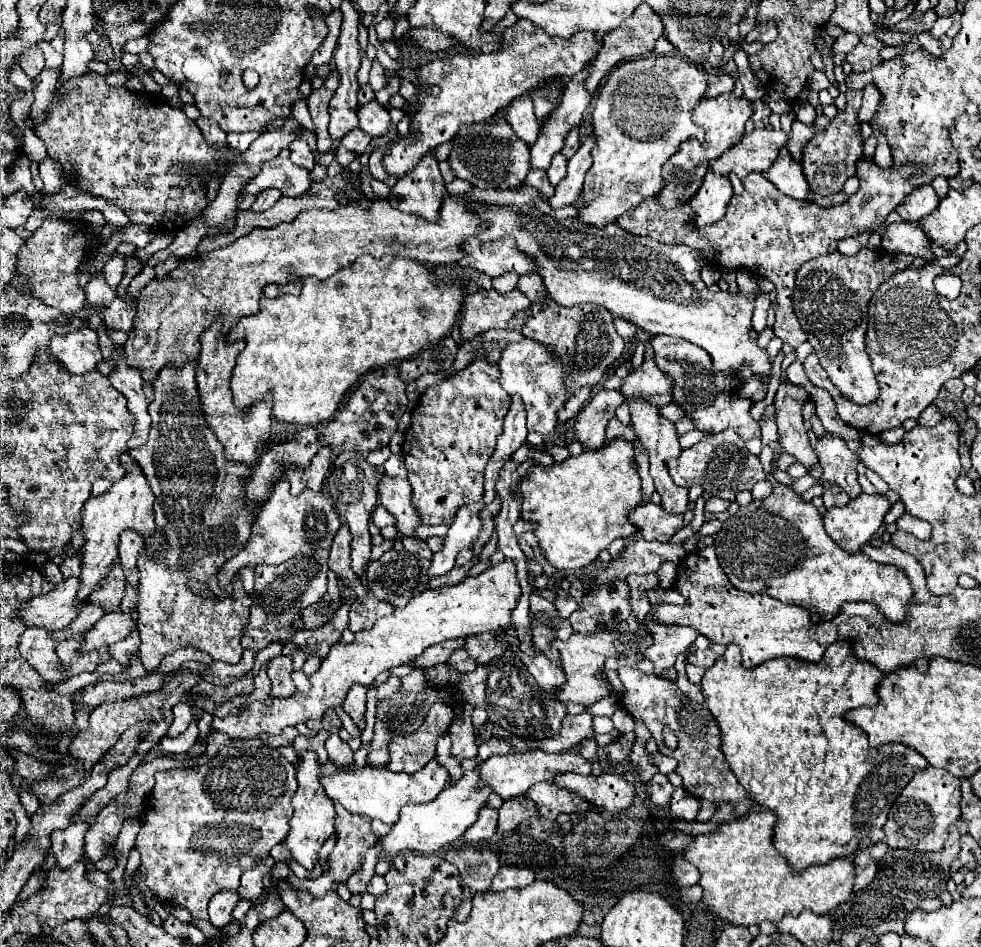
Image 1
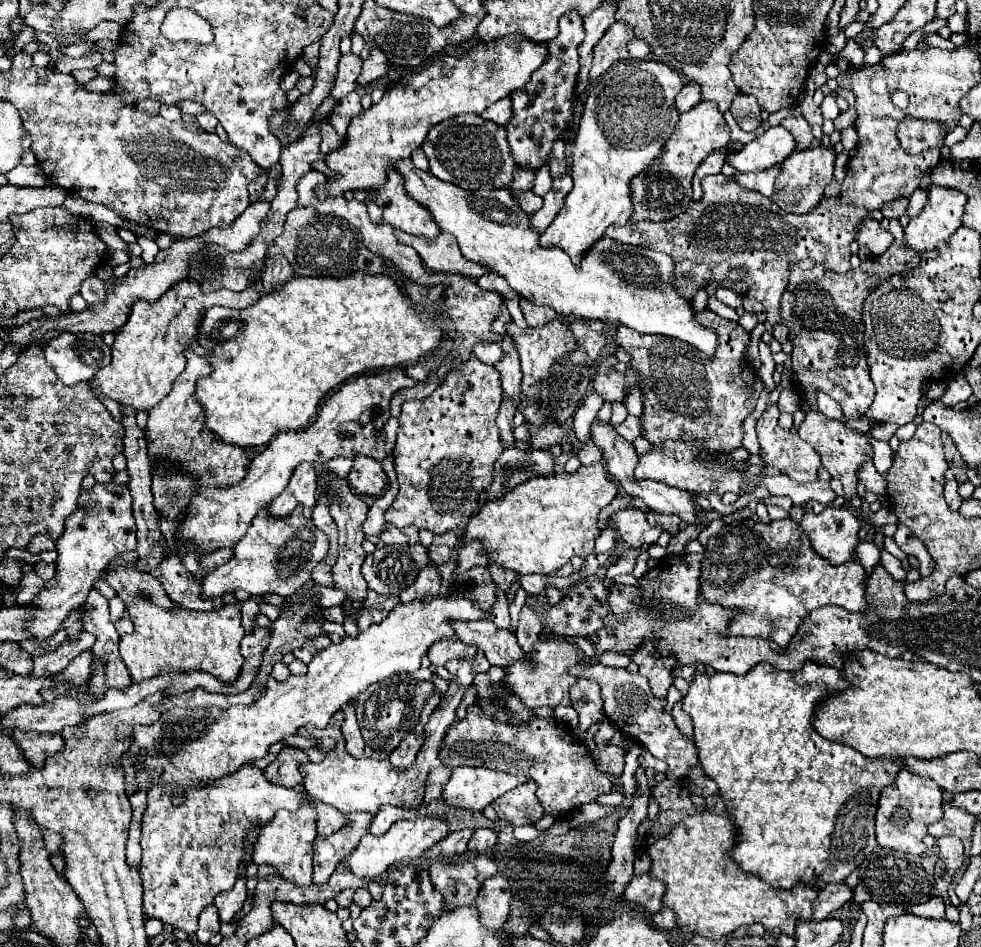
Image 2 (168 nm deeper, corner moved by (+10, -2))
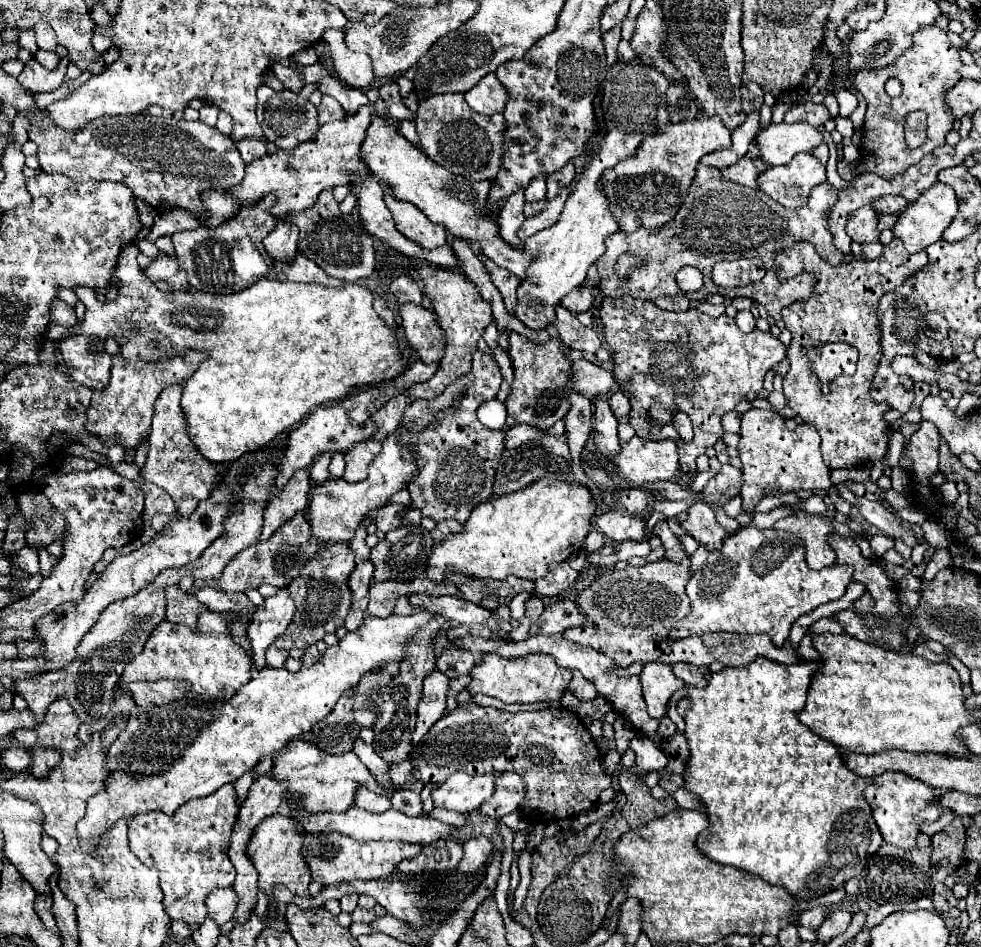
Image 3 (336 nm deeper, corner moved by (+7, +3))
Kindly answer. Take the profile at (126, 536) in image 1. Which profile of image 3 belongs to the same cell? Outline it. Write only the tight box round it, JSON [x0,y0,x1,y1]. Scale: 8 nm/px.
[166,586,204,630]

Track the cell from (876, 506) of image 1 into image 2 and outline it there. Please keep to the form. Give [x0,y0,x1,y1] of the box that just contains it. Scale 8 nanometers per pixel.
[799,507,861,565]

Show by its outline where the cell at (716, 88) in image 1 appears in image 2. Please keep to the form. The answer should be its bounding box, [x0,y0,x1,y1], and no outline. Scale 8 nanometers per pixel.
[675,83,701,113]

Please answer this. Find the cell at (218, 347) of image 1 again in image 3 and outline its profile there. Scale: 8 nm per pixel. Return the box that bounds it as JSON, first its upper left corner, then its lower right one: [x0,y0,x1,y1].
[142,384,220,518]

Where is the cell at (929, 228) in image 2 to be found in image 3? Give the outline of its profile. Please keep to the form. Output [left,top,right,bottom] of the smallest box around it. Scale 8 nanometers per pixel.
[892,182,958,254]

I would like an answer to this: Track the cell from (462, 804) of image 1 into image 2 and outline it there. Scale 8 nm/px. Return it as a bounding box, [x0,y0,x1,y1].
[343,815,447,881]

